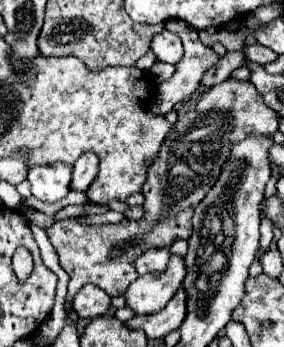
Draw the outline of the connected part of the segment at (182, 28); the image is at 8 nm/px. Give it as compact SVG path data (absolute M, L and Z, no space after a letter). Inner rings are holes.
M167 21L167 23L165 23L165 29L173 31L175 35L179 35L179 39L183 41L183 47L185 47L185 55L183 55L183 59L175 65L175 67L177 67L175 75L173 75L169 81L165 81L165 83L159 85L159 89L157 89L157 99L149 105L149 111L157 113L157 115L169 113L177 103L181 103L183 99L187 99L189 95L193 95L193 93L199 89L201 79L203 79L203 75L207 73L207 69L215 67L215 65L221 61L221 55L215 53L211 47L203 45L203 43L199 41L197 33L193 31L193 27L187 25L185 21Z

